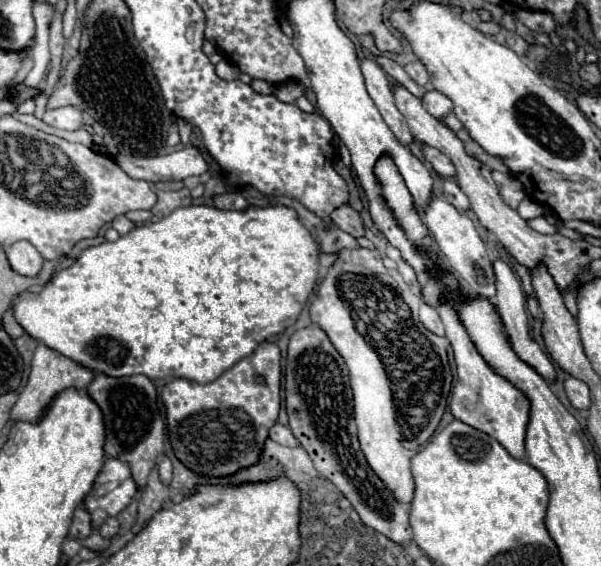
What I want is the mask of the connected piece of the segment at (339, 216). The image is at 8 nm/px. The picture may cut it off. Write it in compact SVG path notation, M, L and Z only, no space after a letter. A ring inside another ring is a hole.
M342 205L342 207L334 209L330 213L330 219L332 219L332 223L336 227L340 227L346 233L350 233L352 237L362 237L364 235L364 227L362 227L360 215L350 205Z

